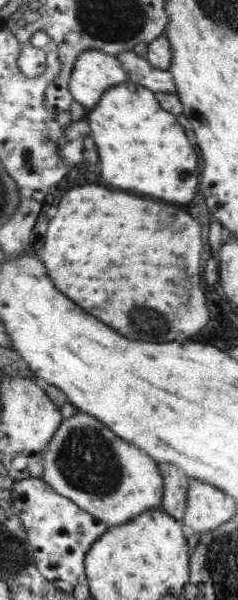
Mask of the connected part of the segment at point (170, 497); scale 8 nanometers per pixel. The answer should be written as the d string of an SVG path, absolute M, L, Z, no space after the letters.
M172 463L159 464L159 472L164 479L161 510L171 515L176 521L183 521L190 478Z

